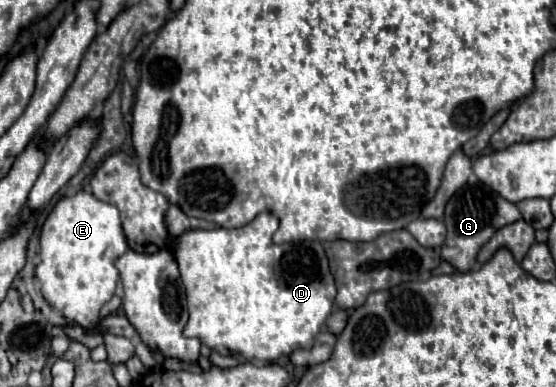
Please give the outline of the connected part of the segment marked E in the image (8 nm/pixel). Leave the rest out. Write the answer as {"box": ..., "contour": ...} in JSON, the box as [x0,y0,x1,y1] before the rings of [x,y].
{"box":[36,191,128,327],"contour":[[[86,191],[58,199],[40,233],[40,263],[36,265],[36,279],[44,299],[68,321],[82,327],[94,327],[100,321],[100,307],[112,299],[118,283],[114,261],[126,251],[128,243],[114,205],[102,203]]]}

